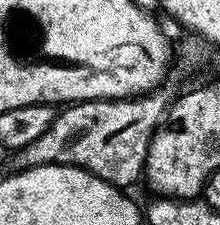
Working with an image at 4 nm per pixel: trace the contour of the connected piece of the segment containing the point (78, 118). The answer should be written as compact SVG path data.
M157 90L143 96L133 96L127 100L82 100L73 102L63 110L57 111L52 125L42 134L42 138L34 138L25 148L19 149L19 167L36 168L40 164L73 164L76 168L85 168L98 178L110 182L121 190L131 189L131 184L144 175L144 163L152 135L164 122L170 103L169 97Z

